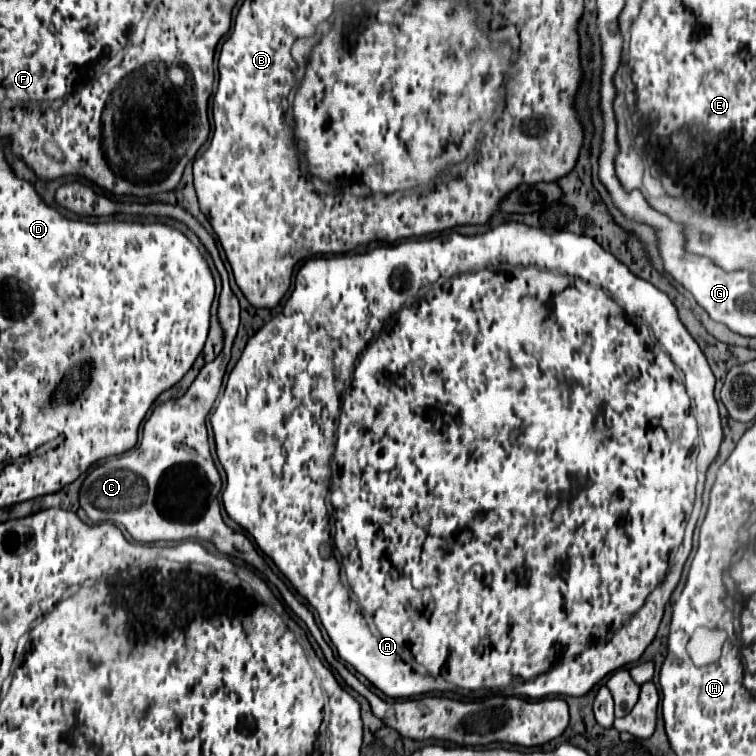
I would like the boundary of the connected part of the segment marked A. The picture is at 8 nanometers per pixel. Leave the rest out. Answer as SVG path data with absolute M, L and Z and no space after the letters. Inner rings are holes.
M506 222L506 224L500 224L496 228L490 228L484 234L474 234L474 236L444 232L444 234L438 234L434 238L428 238L428 240L404 240L404 242L396 242L396 244L378 246L374 250L360 252L360 254L310 258L300 266L300 270L296 274L294 290L292 290L290 298L286 300L282 312L276 314L270 322L266 322L248 340L240 360L236 362L236 366L232 368L232 372L228 376L224 396L218 398L216 410L210 416L210 424L214 428L214 438L216 438L218 460L224 466L226 478L228 478L226 488L222 492L224 510L230 514L230 518L236 524L240 524L256 540L258 548L274 560L274 564L292 582L292 586L298 590L298 594L302 594L310 602L310 606L318 612L320 622L326 628L332 644L336 646L338 656L344 662L348 662L350 666L354 666L356 672L360 672L364 678L368 678L368 682L374 684L378 690L382 690L388 698L410 698L410 696L418 696L418 694L424 694L424 692L430 692L430 690L452 690L452 684L458 686L458 688L464 688L464 690L482 690L484 688L484 690L492 690L492 692L506 692L506 694L510 692L510 696L528 696L528 698L534 698L534 700L540 700L540 698L546 698L546 696L584 696L608 672L614 672L614 670L622 668L624 664L636 662L642 656L646 646L654 640L658 626L660 626L660 620L662 620L662 614L664 614L664 606L666 606L672 590L676 588L680 581L684 564L692 550L693 532L701 514L701 512L694 512L696 500L698 500L698 511L701 510L703 504L702 496L698 496L698 460L700 460L700 472L704 472L708 468L708 464L716 458L723 438L719 408L716 400L714 400L714 382L716 382L714 374L712 374L702 350L698 348L696 340L688 334L688 330L680 322L676 306L672 304L672 300L664 292L660 292L656 286L652 286L650 282L634 276L622 262L618 262L608 250L604 250L590 236L582 236L582 234L574 234L574 232L548 234L540 228L532 228L532 226L526 226L526 224L520 224L520 222ZM330 514L336 520L334 522L334 526L336 526L336 532L334 532L334 554L336 554L336 558L332 555L332 541L328 540L328 534L330 534L328 516Z

